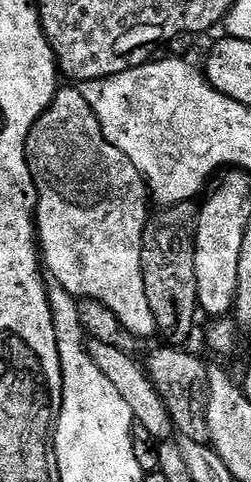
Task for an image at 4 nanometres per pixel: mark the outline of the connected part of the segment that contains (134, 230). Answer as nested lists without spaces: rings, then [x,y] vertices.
[[[74,85],[66,86],[54,94],[52,105],[48,105],[36,125],[32,125],[26,142],[28,169],[38,190],[36,239],[40,244],[41,262],[49,278],[60,281],[75,299],[91,299],[108,305],[122,322],[122,330],[127,336],[155,338],[158,326],[148,305],[148,293],[144,293],[142,272],[142,238],[148,222],[146,183],[136,165],[104,137],[100,121],[96,121],[96,113],[92,113],[92,105],[84,101],[81,90]]]

